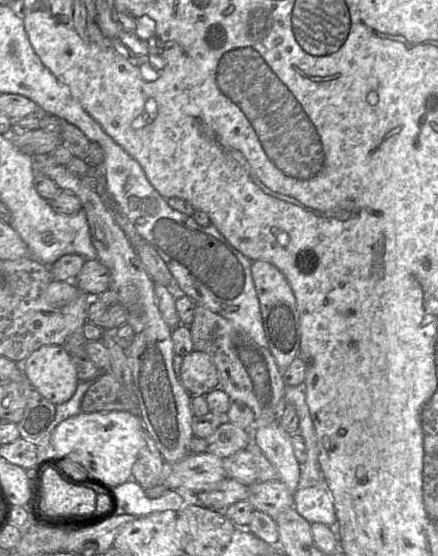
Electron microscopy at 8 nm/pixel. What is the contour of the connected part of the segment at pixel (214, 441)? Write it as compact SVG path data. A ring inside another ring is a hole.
M224 420L216 431L205 439L207 452L224 458L246 448L252 441L252 435L250 430Z

